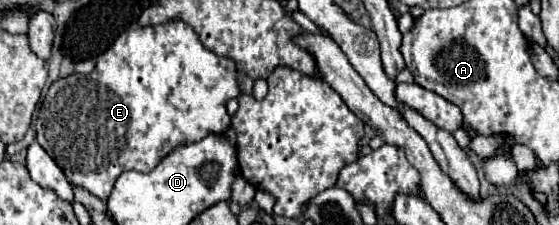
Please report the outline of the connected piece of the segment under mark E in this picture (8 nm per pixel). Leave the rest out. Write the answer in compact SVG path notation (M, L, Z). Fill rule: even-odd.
M172 20L158 26L128 28L96 58L90 74L72 74L50 86L36 120L36 140L64 170L70 184L78 184L106 202L122 172L150 172L162 158L172 154L176 146L200 142L200 138L208 134L224 134L230 124L226 102L240 94L236 64L230 58L212 54L186 22Z

